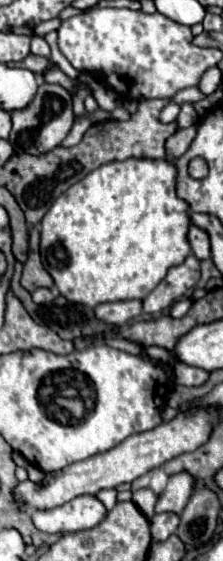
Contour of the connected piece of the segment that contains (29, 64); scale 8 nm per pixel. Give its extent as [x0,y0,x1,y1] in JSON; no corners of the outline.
[20,55,50,75]

